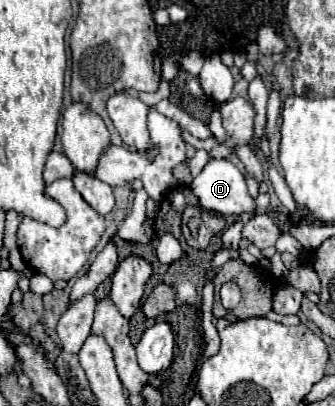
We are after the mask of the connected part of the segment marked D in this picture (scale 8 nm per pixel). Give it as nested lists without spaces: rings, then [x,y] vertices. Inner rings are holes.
[[[210,159],[190,189],[206,211],[220,215],[256,213],[256,199],[248,193],[244,175],[228,159]]]

